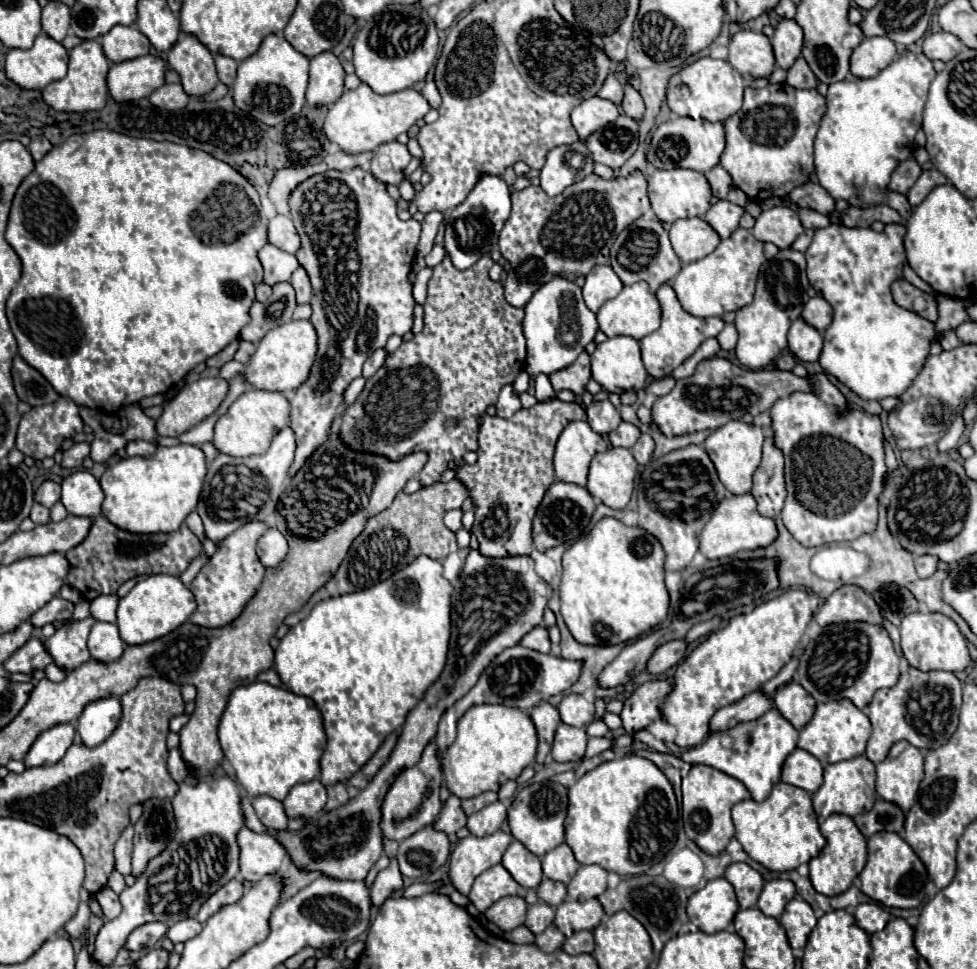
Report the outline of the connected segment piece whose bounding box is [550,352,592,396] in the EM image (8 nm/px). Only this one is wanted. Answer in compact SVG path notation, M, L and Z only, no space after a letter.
M582 352L576 362L560 372L554 372L550 376L550 382L554 386L554 390L570 390L576 396L582 396L586 392L586 384L590 382L592 374L590 374L590 356L586 352Z

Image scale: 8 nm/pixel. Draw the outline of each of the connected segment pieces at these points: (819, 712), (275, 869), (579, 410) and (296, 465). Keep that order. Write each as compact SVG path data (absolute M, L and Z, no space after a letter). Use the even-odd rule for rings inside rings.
M848 698L832 700L832 702L824 702L816 706L814 718L800 730L798 748L816 756L822 764L842 762L842 760L850 760L864 754L870 732L872 732L872 726L868 716L862 710L858 710Z
M242 828L238 834L240 874L248 882L258 882L262 876L278 874L286 850L270 834L256 834Z
M558 398L536 402L532 408L520 408L512 418L484 414L478 430L478 462L456 472L456 478L468 486L474 500L476 522L472 534L480 544L482 556L532 554L532 520L546 490L556 480L552 466L554 446L564 426L572 420L586 420L584 408L574 402L560 402Z
M354 168L350 172L328 170L324 174L312 176L292 192L290 210L294 226L298 228L298 234L302 238L302 248L298 250L296 258L306 268L314 288L314 296L310 302L314 312L310 320L318 332L318 354L312 372L290 400L290 428L296 434L298 448L288 474L296 476L298 470L306 464L306 460L328 440L338 408L344 402L344 390L354 378L362 376L362 364L366 362L370 352L374 352L374 348L382 348L392 334L404 336L412 328L416 300L412 296L412 282L408 280L408 274L412 270L412 260L420 238L420 222L416 222L414 218L406 222L400 220L396 214L396 202L386 192L386 184L382 184L370 172L360 168ZM350 248L356 252L360 262L358 284L352 284L348 280L350 272L346 270L346 258Z

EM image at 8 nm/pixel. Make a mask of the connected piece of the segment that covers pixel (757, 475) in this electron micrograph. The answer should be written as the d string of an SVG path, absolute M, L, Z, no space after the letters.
M768 434L762 450L762 462L752 476L752 490L758 504L758 512L768 518L780 516L786 500L786 480L784 480L784 454L774 446L774 438Z

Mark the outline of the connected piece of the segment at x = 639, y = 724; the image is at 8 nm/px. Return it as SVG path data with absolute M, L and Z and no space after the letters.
M656 680L656 682L646 682L640 684L634 694L624 702L624 708L620 712L622 718L622 728L628 734L634 734L642 728L646 728L650 722L660 718L660 708L662 700L672 688L672 680Z

